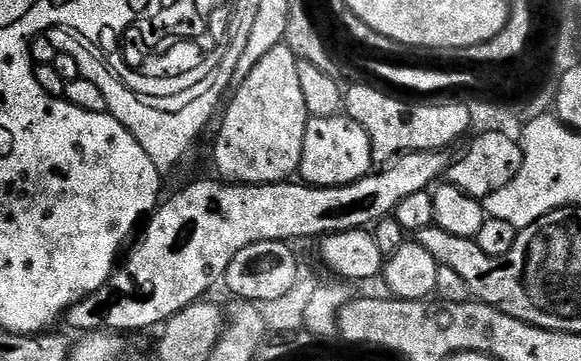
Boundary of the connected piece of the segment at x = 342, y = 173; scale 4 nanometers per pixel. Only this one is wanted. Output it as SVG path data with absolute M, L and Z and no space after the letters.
M345 114L316 118L311 116L304 130L304 154L300 158L297 175L314 188L348 186L360 178L369 176L375 167L372 158L372 142L364 134L364 126Z

